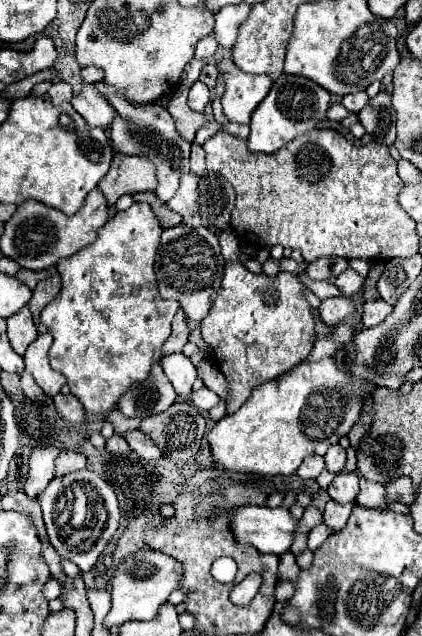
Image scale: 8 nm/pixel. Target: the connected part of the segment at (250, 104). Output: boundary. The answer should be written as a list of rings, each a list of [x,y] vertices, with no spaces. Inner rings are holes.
[[[231,56],[217,60],[217,70],[219,78],[225,82],[225,94],[221,96],[225,116],[229,122],[249,124],[251,114],[271,90],[273,78],[267,74],[247,74],[241,68],[235,68]]]

